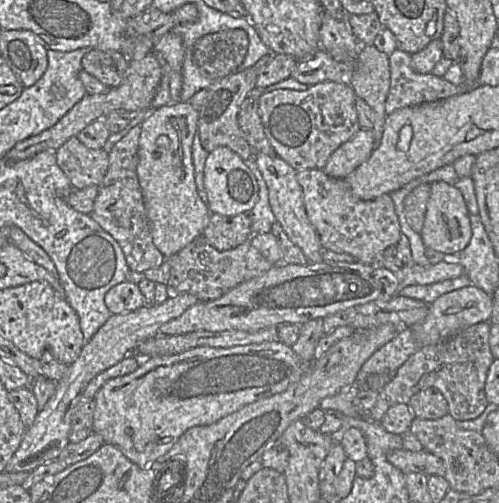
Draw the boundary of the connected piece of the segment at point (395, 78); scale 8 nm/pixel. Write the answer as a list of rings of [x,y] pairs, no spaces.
[[[399,48],[389,55],[389,67],[390,88],[385,102],[387,115],[404,107],[445,99],[472,88],[452,84],[432,73],[416,72],[411,64],[411,55]]]

